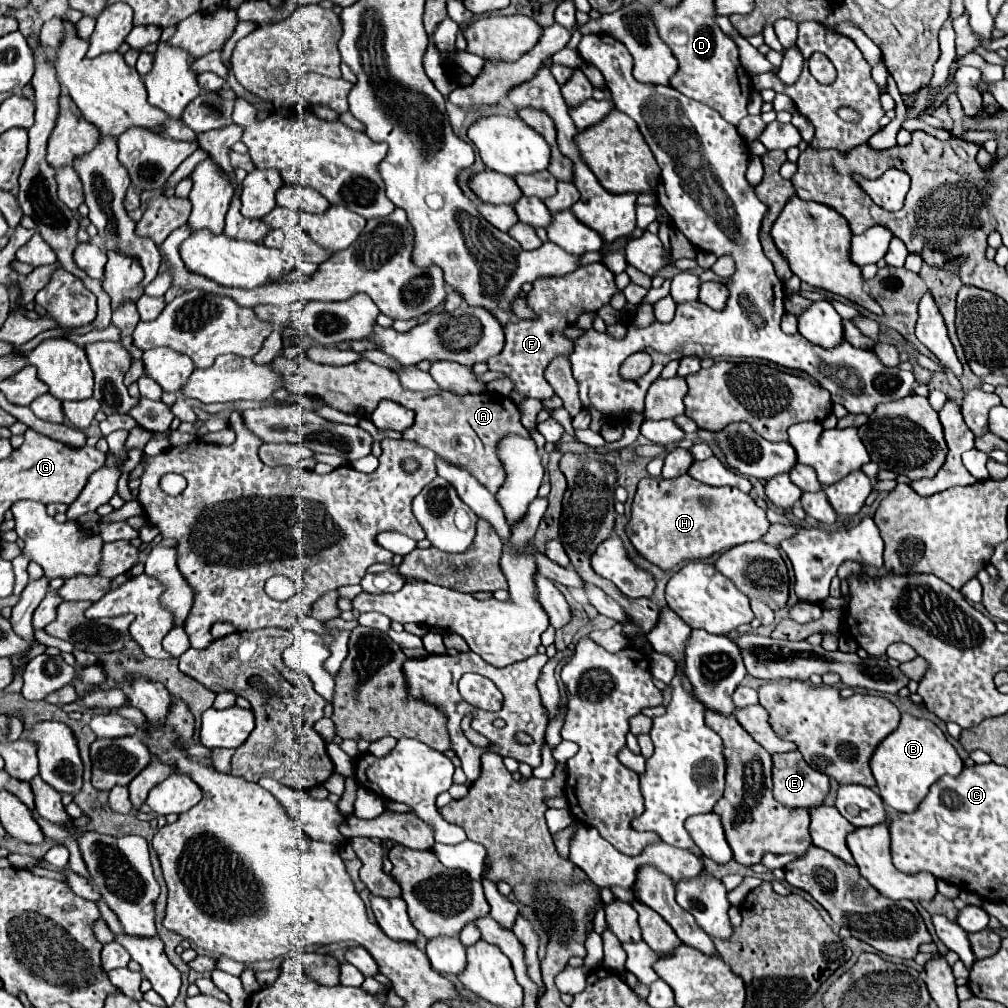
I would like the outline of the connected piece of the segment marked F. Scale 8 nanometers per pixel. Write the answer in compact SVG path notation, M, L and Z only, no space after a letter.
M603 262L581 266L573 274L565 274L561 278L551 276L535 280L533 290L527 294L527 304L537 314L537 318L509 322L505 326L505 348L501 354L489 358L489 370L505 374L515 384L515 392L523 398L553 398L553 388L549 382L545 382L545 368L557 356L569 358L575 346L575 342L563 332L571 328L583 312L595 312L609 304L617 292L619 288L615 284L615 274Z

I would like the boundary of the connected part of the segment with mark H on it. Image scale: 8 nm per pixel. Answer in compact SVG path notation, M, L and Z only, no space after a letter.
M689 474L673 480L643 478L637 486L631 518L625 526L635 550L665 572L683 560L705 560L725 548L729 550L743 542L761 540L767 530L769 522L765 510L761 510L749 494L731 486L713 488L697 482Z

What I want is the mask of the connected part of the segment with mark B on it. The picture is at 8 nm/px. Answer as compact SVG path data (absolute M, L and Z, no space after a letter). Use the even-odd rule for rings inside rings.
M903 714L899 728L877 746L871 758L871 770L877 780L877 790L883 802L897 812L913 812L913 808L917 808L927 796L933 782L937 782L945 774L961 774L963 760L949 744L945 734L931 720Z

